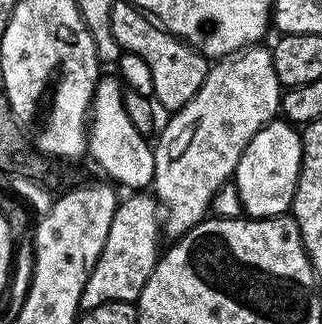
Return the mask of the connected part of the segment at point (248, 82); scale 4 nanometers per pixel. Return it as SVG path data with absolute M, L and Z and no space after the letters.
M262 44L253 45L229 57L218 58L208 68L201 91L197 91L197 95L193 95L193 99L189 99L185 107L174 110L168 116L171 118L165 121L153 145L156 159L153 193L158 204L165 210L161 229L166 236L168 233L171 239L183 237L198 221L208 216L207 208L210 207L211 200L218 195L219 188L234 178L237 163L245 147L249 147L249 139L253 139L253 135L257 135L261 127L276 120L280 109L281 86L277 71L273 67L270 48Z

